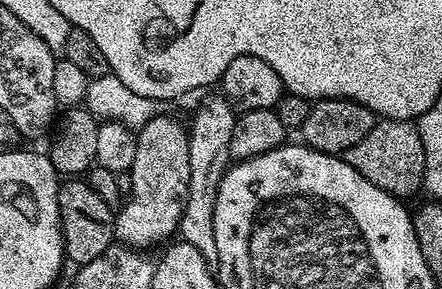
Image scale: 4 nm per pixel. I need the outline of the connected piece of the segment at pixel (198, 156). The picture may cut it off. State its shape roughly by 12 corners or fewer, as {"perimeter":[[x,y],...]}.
{"perimeter":[[205,98],[188,124],[180,238],[218,265],[214,207],[236,112]]}

